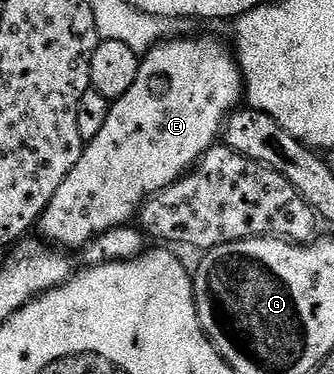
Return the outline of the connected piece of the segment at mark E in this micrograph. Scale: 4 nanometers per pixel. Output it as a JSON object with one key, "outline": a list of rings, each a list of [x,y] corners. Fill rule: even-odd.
{"outline":[[[181,36],[159,42],[141,57],[135,83],[131,83],[127,95],[110,104],[107,123],[103,123],[95,139],[86,141],[79,163],[71,167],[71,175],[67,175],[63,187],[55,191],[55,199],[47,203],[39,230],[50,246],[81,251],[107,231],[128,226],[132,222],[129,220],[140,214],[142,205],[150,197],[171,187],[171,183],[185,176],[212,145],[218,144],[229,114],[242,104],[245,80],[234,50],[226,42],[225,46],[217,37]]]}

